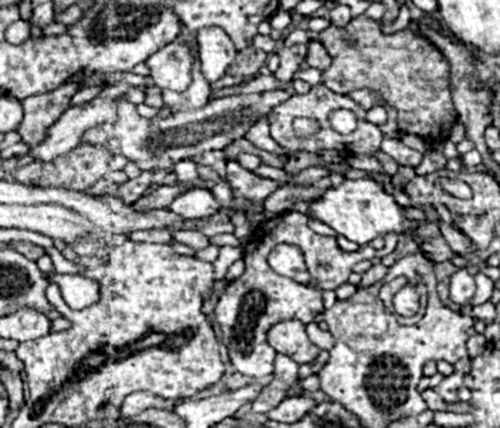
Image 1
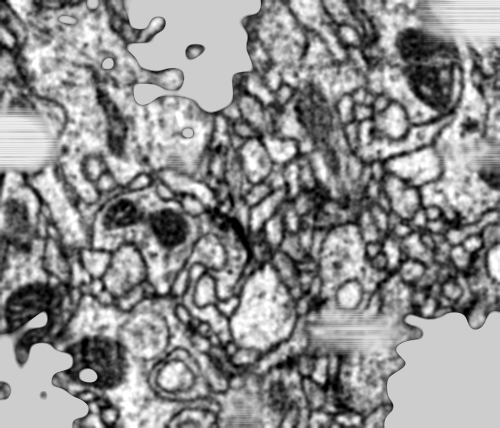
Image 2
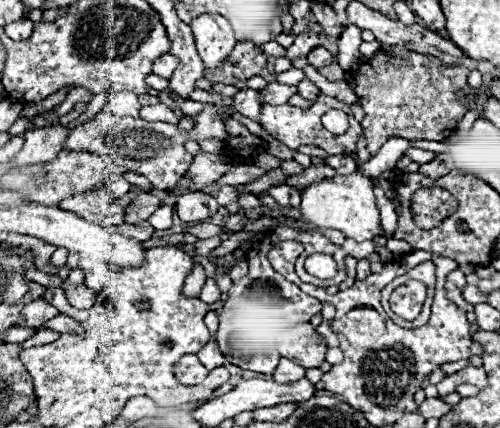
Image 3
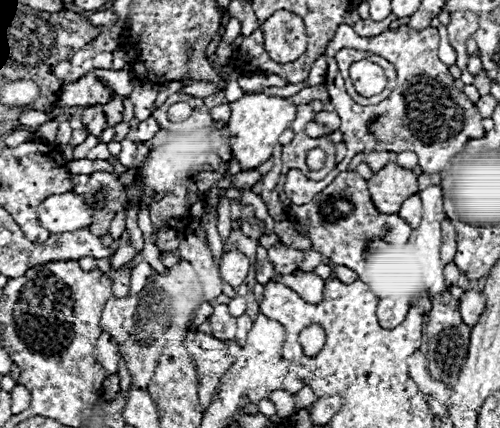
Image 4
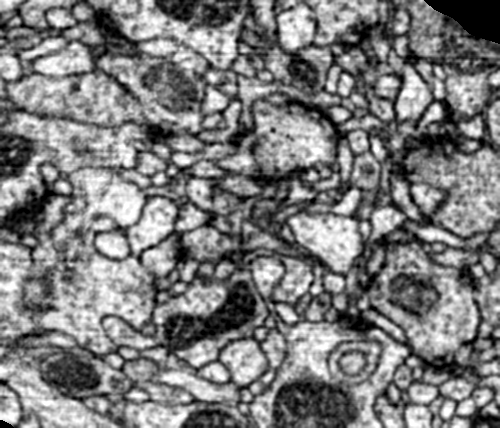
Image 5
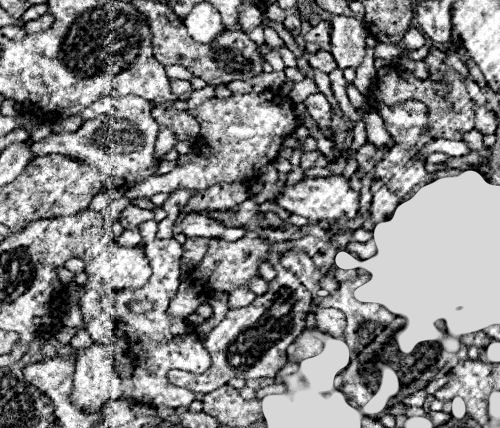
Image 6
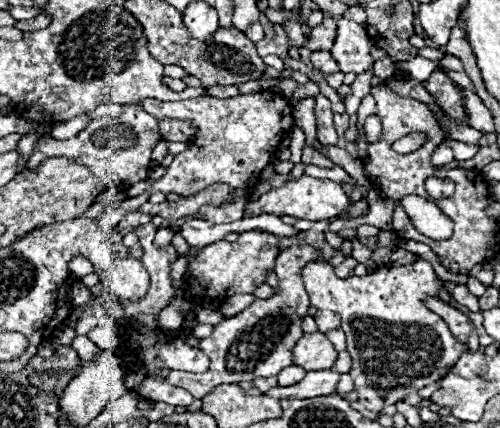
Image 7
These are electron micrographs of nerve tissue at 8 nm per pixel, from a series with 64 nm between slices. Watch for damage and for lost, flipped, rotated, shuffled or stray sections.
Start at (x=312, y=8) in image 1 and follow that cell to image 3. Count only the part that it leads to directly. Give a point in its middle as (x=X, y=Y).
(x=302, y=9)

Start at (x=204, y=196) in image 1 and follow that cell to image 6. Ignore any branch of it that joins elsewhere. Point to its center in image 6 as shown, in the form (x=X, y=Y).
(x=196, y=227)

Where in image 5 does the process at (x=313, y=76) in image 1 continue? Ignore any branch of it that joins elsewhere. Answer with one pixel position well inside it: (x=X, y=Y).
(x=337, y=115)

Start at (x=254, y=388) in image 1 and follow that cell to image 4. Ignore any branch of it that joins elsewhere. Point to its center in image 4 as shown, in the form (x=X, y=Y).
(x=427, y=245)

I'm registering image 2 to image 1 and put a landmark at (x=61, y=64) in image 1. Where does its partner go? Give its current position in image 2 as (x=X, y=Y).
(x=386, y=15)

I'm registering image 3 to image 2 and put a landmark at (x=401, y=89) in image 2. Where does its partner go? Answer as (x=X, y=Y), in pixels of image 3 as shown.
(x=136, y=54)

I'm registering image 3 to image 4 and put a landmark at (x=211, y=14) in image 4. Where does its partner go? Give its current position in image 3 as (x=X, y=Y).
(x=437, y=132)

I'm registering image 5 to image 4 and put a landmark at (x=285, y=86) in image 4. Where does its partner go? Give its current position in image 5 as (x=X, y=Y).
(x=365, y=279)

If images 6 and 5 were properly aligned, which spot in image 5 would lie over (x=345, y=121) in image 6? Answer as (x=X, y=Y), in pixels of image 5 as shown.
(x=377, y=174)

